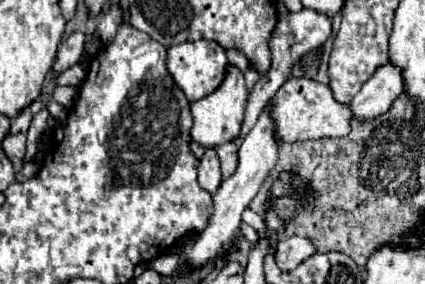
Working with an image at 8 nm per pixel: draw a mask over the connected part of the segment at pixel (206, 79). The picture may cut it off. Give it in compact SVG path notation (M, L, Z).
M200 39L194 43L186 41L180 45L172 45L168 49L168 59L166 59L168 73L172 75L174 83L184 91L184 95L190 103L214 93L222 85L222 81L228 73L228 65L230 63L226 59L226 51L216 41L206 41L206 39Z

